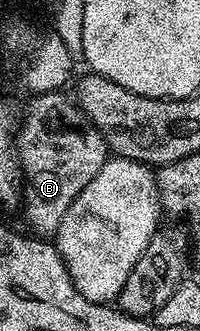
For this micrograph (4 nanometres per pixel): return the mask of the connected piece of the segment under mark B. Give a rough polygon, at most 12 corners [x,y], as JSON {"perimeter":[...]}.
{"perimeter":[[59,90],[33,95],[16,134],[22,213],[55,237],[110,158]]}

